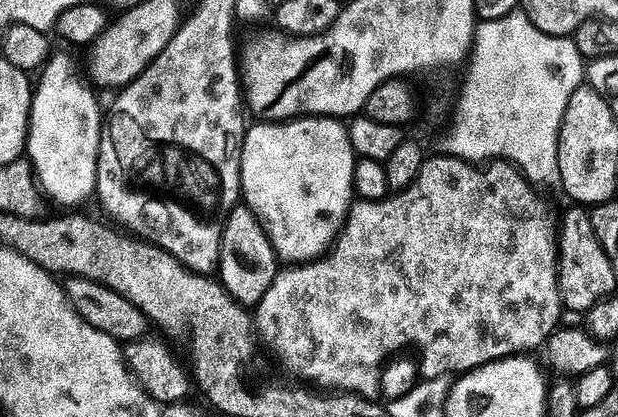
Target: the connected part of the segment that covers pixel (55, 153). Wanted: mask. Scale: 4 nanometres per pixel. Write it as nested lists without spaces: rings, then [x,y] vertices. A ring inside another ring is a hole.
[[[53,54],[44,64],[38,78],[40,83],[38,79],[32,97],[26,158],[36,170],[36,181],[40,185],[45,200],[53,199],[58,206],[68,207],[64,209],[80,209],[88,198],[96,195],[100,134],[106,130],[106,119],[105,116],[104,119],[100,116],[100,103],[95,95],[97,92],[90,86],[81,68],[80,71],[76,68],[76,63],[70,56]]]

